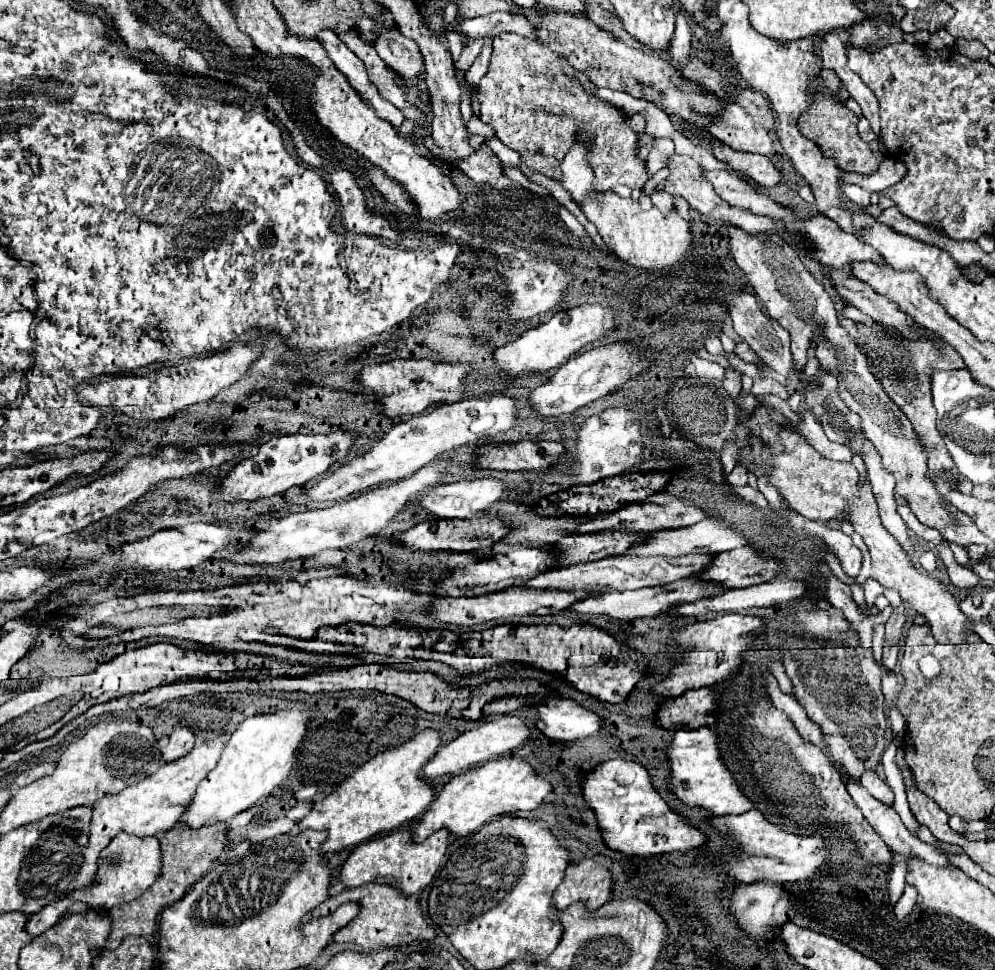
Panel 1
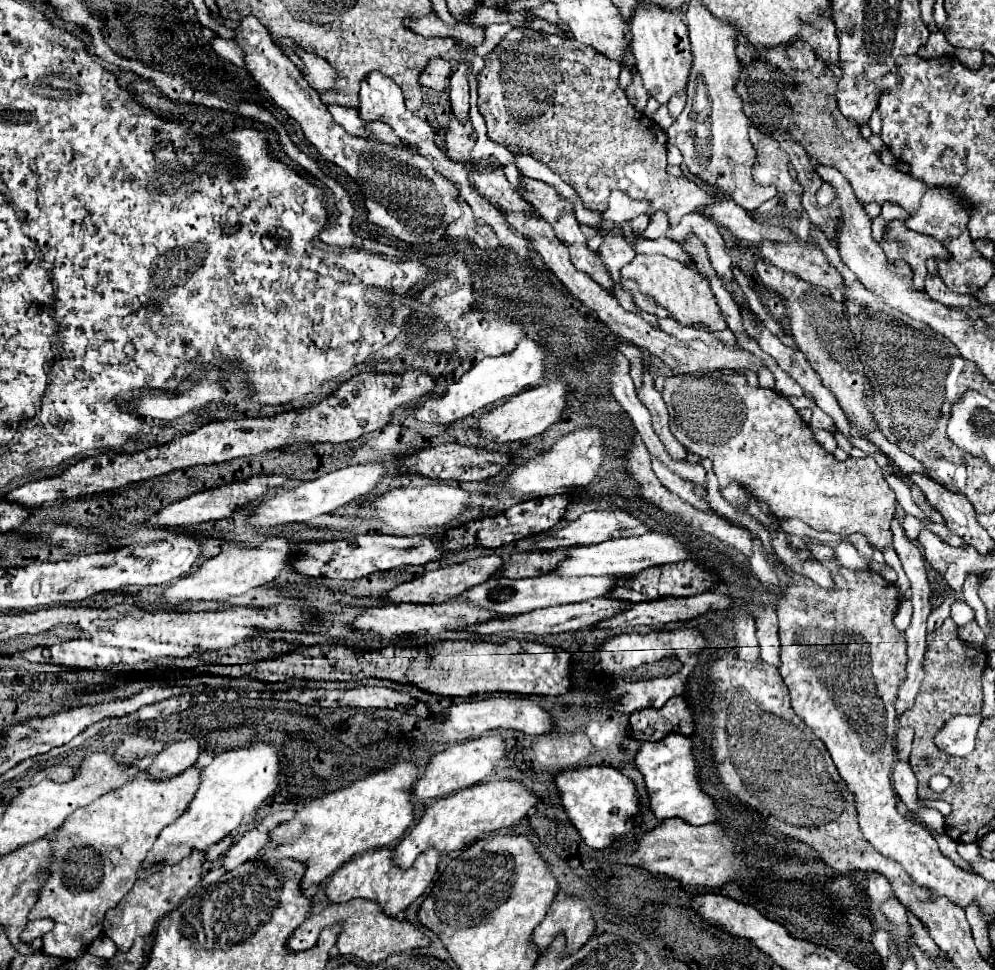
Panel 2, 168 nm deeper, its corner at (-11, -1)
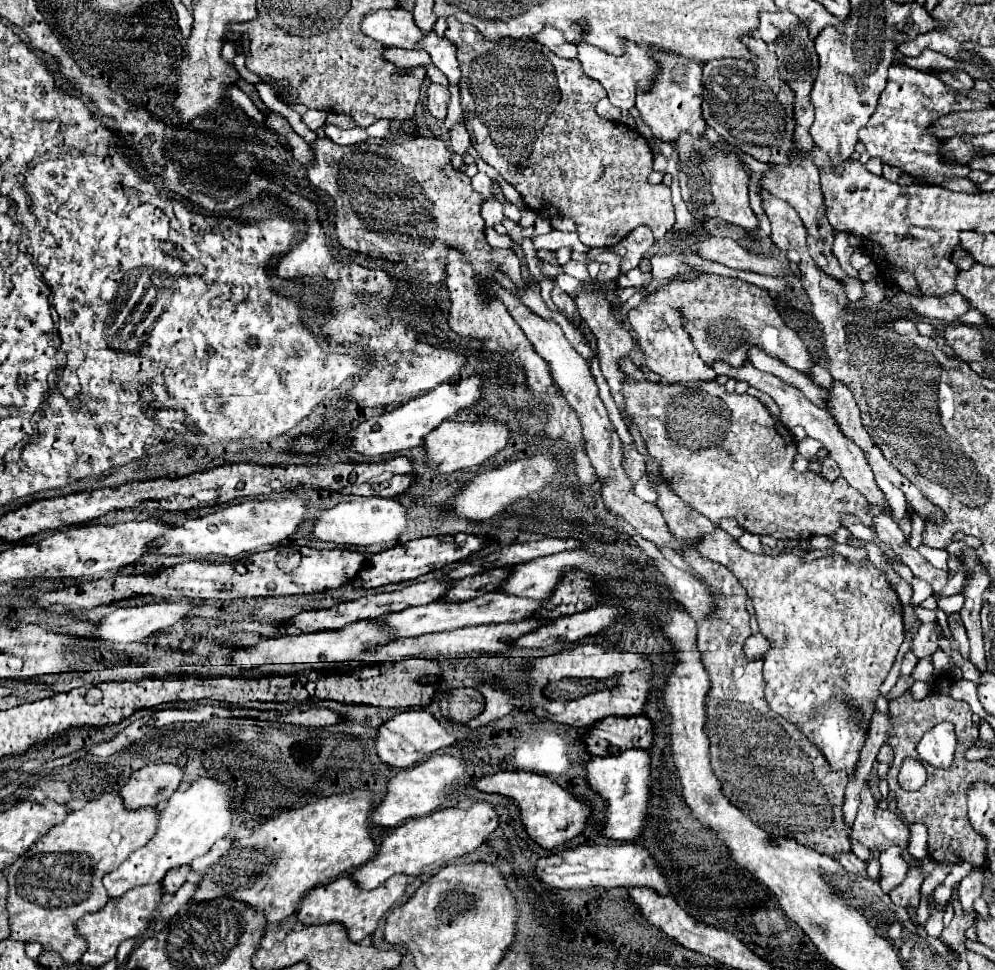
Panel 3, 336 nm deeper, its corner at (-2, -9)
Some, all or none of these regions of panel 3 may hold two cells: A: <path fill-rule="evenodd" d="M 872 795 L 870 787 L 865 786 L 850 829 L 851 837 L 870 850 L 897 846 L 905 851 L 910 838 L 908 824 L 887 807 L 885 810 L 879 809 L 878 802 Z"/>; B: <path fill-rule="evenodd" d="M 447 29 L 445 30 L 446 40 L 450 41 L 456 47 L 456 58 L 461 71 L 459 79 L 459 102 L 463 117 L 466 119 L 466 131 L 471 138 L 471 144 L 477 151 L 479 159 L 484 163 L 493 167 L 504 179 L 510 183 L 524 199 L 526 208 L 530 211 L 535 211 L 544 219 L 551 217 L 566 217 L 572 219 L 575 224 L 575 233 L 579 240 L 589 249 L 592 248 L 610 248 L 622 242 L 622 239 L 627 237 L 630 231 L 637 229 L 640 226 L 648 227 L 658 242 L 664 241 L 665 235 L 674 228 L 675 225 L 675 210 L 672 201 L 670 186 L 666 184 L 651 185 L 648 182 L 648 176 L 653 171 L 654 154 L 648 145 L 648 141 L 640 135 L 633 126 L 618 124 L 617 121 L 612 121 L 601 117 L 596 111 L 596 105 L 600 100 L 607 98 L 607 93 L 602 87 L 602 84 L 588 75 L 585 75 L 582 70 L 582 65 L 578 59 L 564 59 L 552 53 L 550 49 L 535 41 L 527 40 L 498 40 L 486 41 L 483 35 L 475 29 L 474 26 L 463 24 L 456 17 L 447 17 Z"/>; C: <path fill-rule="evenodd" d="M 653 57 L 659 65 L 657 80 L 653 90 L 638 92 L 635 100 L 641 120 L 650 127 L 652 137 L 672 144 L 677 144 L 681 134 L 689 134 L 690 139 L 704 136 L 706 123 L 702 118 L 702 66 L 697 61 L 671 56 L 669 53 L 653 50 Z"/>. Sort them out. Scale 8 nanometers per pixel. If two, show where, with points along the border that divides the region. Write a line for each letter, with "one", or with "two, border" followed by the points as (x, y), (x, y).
A: one
B: one
C: one

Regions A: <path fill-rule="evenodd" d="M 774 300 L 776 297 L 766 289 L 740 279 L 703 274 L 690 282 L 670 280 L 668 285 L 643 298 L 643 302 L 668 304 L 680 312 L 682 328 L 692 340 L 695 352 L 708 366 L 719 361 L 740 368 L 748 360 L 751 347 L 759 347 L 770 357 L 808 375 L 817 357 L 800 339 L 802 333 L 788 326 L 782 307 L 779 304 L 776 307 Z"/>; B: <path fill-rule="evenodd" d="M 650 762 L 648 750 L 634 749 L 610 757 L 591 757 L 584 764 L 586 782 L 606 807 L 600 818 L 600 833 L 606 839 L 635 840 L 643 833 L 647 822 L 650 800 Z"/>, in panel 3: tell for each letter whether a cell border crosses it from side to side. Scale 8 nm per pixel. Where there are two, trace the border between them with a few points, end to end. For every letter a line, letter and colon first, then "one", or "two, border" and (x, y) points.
A: one
B: one

